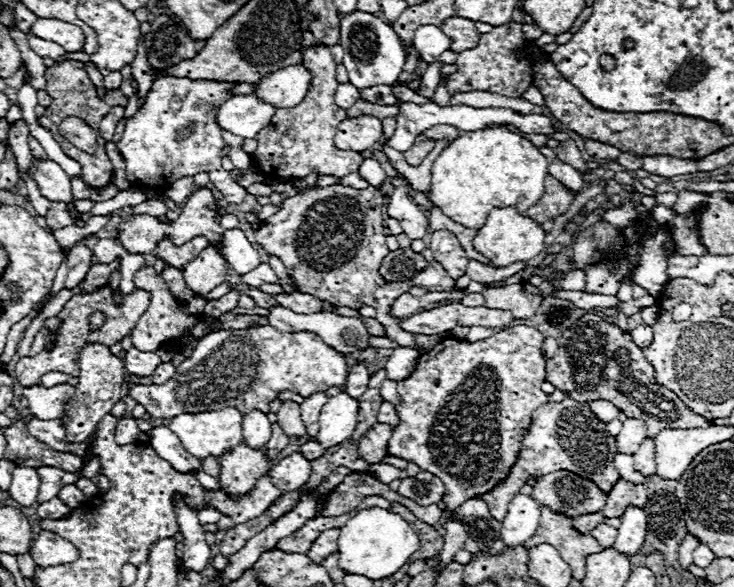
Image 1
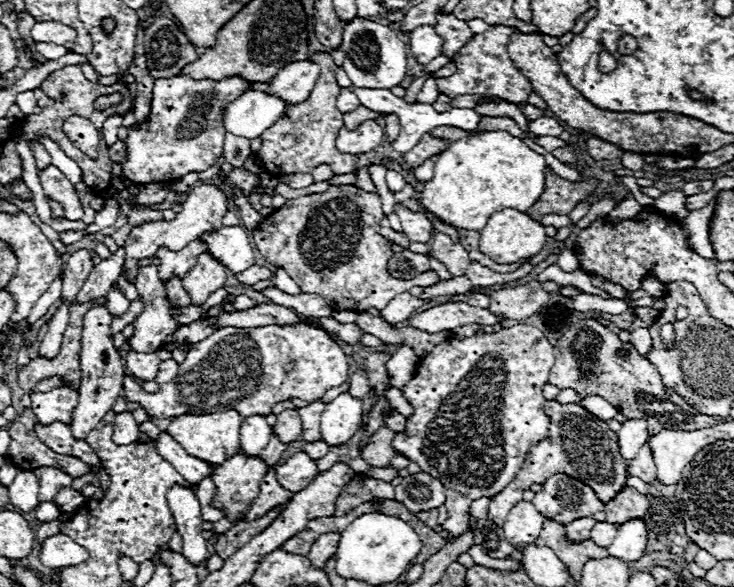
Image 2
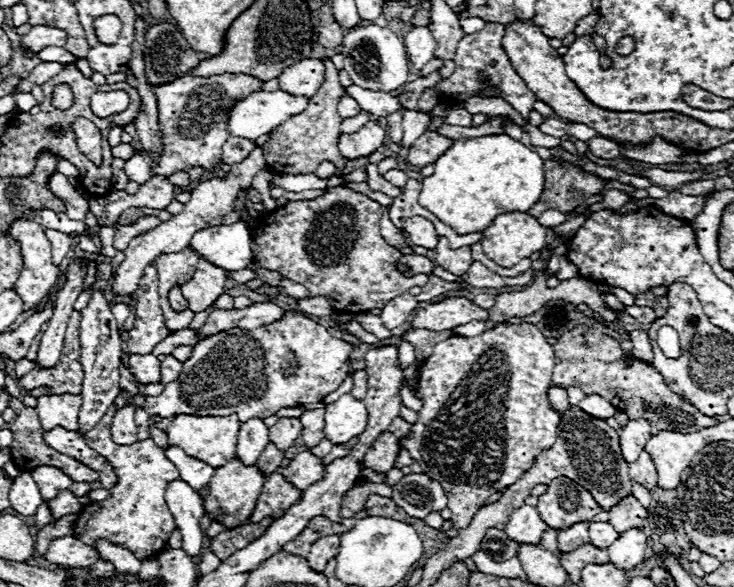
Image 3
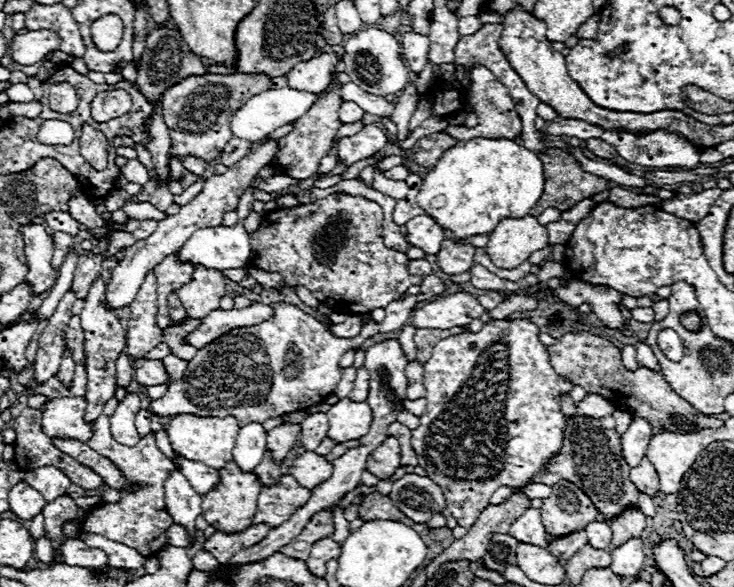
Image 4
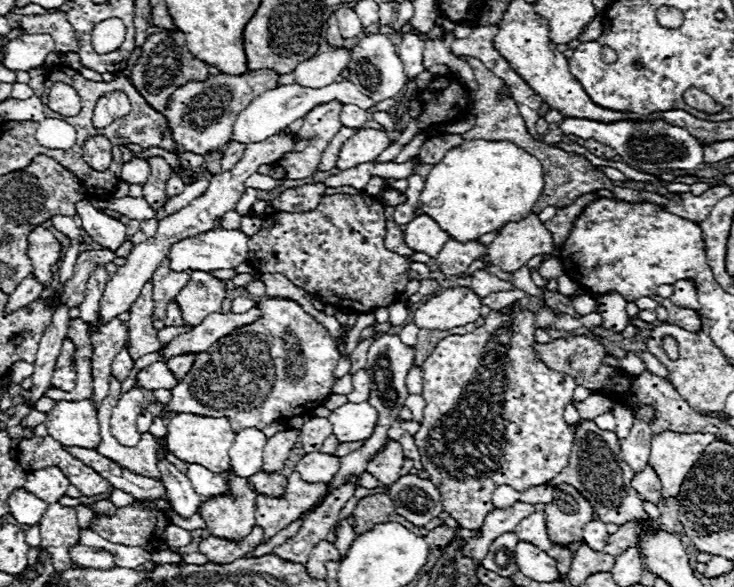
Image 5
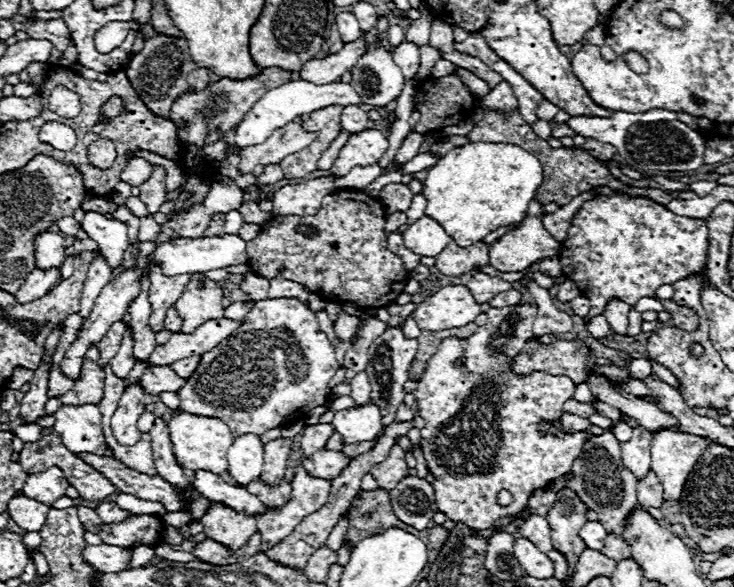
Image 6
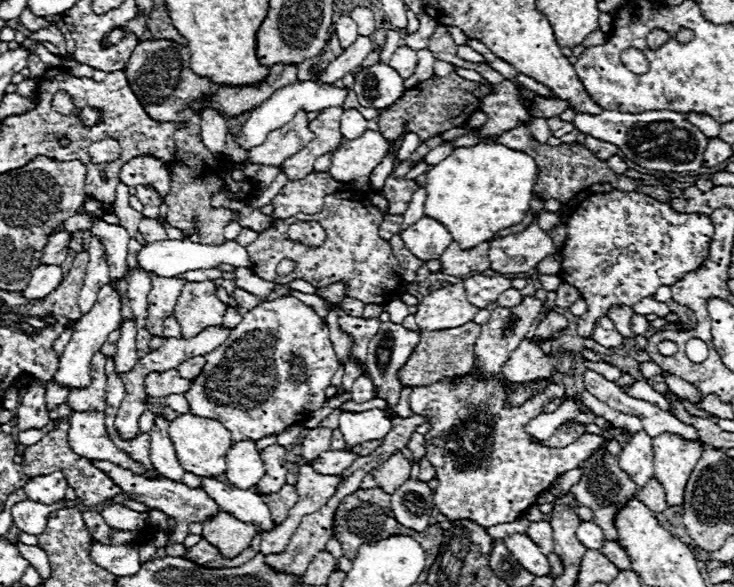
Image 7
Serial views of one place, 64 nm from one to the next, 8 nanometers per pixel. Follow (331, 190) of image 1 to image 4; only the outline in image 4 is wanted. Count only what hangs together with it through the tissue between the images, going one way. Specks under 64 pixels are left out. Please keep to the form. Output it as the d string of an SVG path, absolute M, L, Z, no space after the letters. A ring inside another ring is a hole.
M330 194L296 210L264 214L260 228L250 234L250 246L254 266L282 274L290 286L308 288L334 312L368 314L398 300L408 286L422 284L422 278L408 274L406 254L384 246L382 208L362 196Z

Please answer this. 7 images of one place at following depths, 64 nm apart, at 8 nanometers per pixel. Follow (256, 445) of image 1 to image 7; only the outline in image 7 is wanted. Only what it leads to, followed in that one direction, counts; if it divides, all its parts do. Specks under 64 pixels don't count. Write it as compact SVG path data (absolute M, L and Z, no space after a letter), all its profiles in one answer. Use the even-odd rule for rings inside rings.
M236 442L226 454L226 478L238 490L250 490L264 476L264 462L254 442Z

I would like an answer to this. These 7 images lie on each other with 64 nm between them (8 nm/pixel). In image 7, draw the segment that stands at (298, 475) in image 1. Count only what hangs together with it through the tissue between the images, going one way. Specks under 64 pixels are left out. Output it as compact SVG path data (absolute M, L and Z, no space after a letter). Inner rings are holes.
M348 448L344 450L328 450L316 458L316 462L310 462L314 470L320 470L320 474L342 474L352 462L356 462L356 454L352 454Z

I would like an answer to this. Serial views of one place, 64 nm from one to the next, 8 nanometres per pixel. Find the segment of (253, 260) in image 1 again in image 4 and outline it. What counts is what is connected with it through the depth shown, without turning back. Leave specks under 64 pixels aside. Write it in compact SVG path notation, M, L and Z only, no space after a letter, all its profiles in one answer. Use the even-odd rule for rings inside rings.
M250 187L240 197L237 209L239 209L239 222L232 228L226 226L216 226L212 230L198 230L192 238L188 238L184 242L184 246L176 252L178 260L182 264L190 262L194 266L204 266L204 268L214 268L214 270L228 270L228 268L242 268L244 264L248 264L250 260L250 234L244 230L244 219L249 215L252 210L254 202L253 188Z

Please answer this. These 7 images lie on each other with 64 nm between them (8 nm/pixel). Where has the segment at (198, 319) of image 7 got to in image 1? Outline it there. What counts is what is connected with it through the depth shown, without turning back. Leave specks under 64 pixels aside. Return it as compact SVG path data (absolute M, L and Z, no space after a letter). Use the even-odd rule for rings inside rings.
M208 246L184 268L184 280L198 298L206 298L210 290L224 282L226 270L224 258L212 246Z

